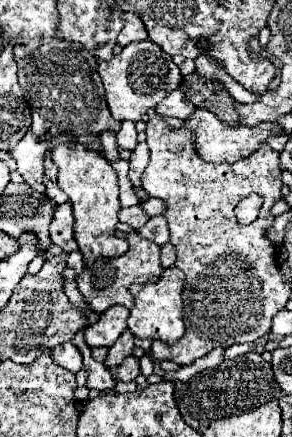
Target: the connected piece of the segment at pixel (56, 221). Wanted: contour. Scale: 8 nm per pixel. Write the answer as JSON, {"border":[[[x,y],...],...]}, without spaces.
{"border":[[[68,202],[56,206],[54,218],[50,222],[50,242],[58,244],[64,252],[78,250],[78,244],[76,244],[74,234],[72,234],[72,224],[74,224],[72,206]]]}

